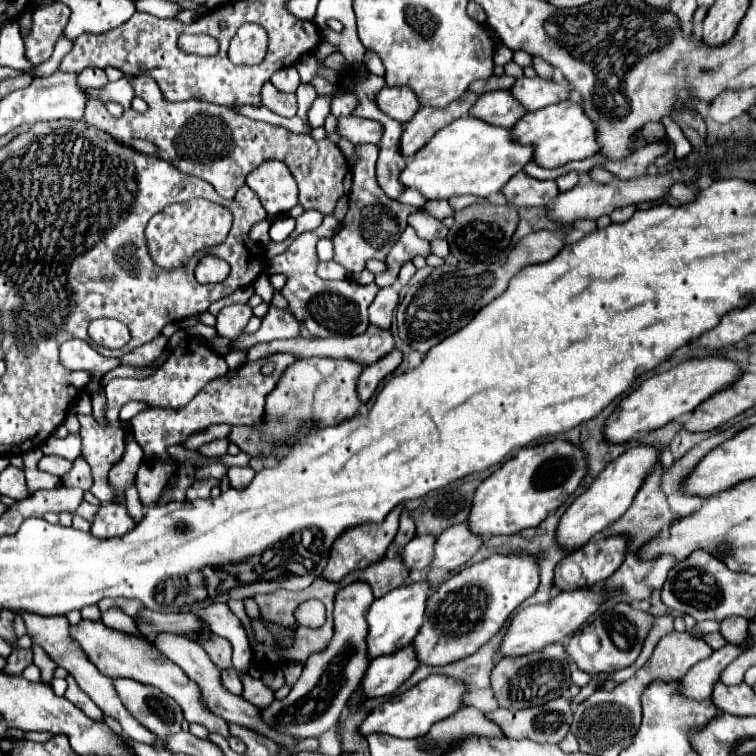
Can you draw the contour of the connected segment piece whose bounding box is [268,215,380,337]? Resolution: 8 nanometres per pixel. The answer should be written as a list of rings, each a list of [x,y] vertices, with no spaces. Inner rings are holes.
[[[328,215],[324,217],[322,225],[314,231],[302,233],[282,255],[268,259],[268,273],[284,273],[288,283],[282,289],[282,295],[290,303],[292,315],[314,335],[314,337],[352,337],[360,335],[368,329],[368,307],[374,301],[380,287],[374,283],[360,285],[352,279],[344,281],[324,281],[316,275],[316,243],[326,235],[334,235],[338,229],[338,221]]]

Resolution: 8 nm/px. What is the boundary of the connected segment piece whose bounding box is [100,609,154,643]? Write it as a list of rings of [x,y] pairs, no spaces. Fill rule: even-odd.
[[[110,609],[106,613],[102,613],[100,621],[108,627],[108,629],[114,629],[114,631],[120,631],[120,633],[128,633],[128,635],[136,635],[136,637],[142,637],[146,639],[148,643],[154,643],[150,637],[142,635],[136,627],[136,621],[132,617],[128,617],[126,613],[120,613],[120,609]]]

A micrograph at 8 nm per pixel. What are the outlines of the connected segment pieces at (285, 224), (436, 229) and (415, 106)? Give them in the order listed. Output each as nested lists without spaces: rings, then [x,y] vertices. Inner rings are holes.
[[[280,217],[270,227],[270,239],[272,241],[284,241],[296,227],[296,221],[292,217]]]
[[[418,209],[416,213],[412,213],[408,217],[408,225],[412,225],[416,229],[418,237],[422,237],[426,241],[446,237],[446,233],[448,233],[446,225],[442,221],[438,221],[436,217],[432,217],[426,209]]]
[[[384,87],[376,95],[378,107],[392,119],[408,123],[420,109],[420,101],[410,87]]]

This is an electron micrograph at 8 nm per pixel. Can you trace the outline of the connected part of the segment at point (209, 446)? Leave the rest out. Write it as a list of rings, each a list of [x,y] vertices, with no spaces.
[[[214,439],[210,443],[204,443],[198,453],[202,453],[204,457],[218,457],[218,455],[224,455],[228,449],[228,441],[226,439]]]

